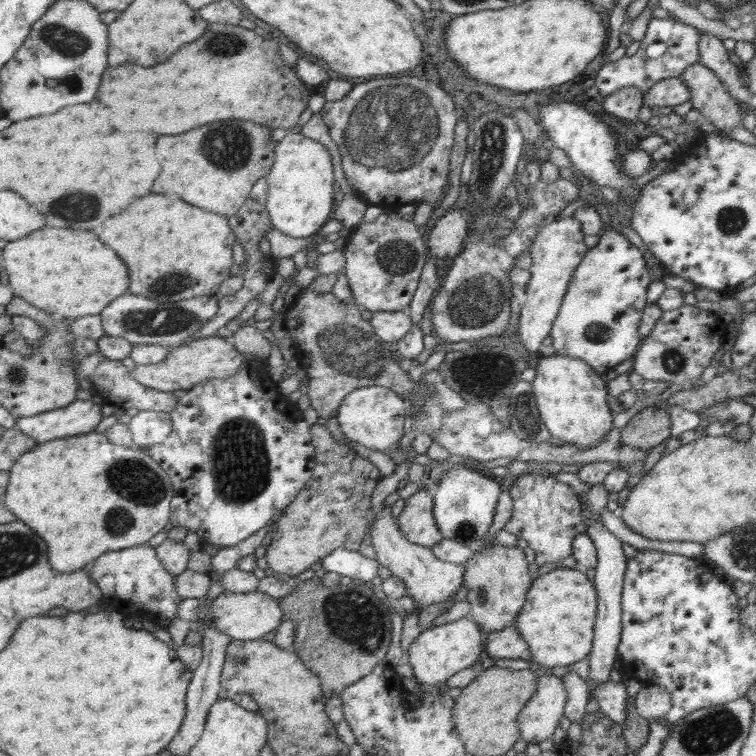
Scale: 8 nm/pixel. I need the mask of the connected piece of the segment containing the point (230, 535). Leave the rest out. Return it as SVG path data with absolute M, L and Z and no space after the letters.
M244 354L244 366L236 374L232 374L228 378L208 378L204 382L198 382L194 388L187 390L184 396L178 397L176 408L170 412L172 432L168 434L168 438L162 444L142 448L144 453L148 453L152 460L157 462L158 468L164 469L170 477L172 489L174 489L170 523L176 527L186 527L189 532L200 535L204 544L210 543L222 547L236 546L258 530L276 525L279 518L284 515L286 508L300 495L300 490L312 476L316 464L314 458L316 451L312 446L310 426L304 421L302 415L303 405L291 402L288 400L288 396L278 392L277 383L266 373L267 364L267 361L254 360L252 356Z

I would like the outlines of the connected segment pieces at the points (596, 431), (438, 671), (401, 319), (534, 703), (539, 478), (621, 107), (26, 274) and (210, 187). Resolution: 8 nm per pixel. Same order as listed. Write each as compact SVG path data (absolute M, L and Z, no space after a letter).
M542 351L536 365L536 376L532 383L532 391L536 397L536 405L540 416L556 438L563 443L578 446L580 450L588 450L604 440L604 436L614 428L614 418L608 407L607 382L596 374L586 362L562 356L555 352Z
M469 615L456 622L449 622L423 630L416 641L408 648L407 660L410 662L414 675L420 684L440 684L447 678L478 662L484 650L486 636Z
M376 311L370 319L376 336L384 342L394 344L398 339L408 334L412 328L410 316L407 311Z
M542 675L538 678L538 688L534 690L532 698L528 700L528 704L522 708L516 722L519 723L519 732L521 739L527 743L532 742L538 744L544 740L552 740L554 730L560 726L560 718L564 716L564 708L566 706L566 698L568 691L566 685L562 681L562 677L555 675Z
M542 473L524 474L506 485L514 501L514 512L503 528L503 534L510 533L526 540L528 548L536 554L535 563L539 568L570 557L574 538L578 534L586 534L587 529L581 518L578 494L573 488L558 481L555 476Z
M626 86L606 97L603 108L610 115L614 115L622 120L627 126L629 120L636 120L644 100L645 94L641 90L634 86Z
M46 226L44 230L36 230L36 234L28 234L28 238L9 241L2 255L14 295L58 317L71 319L100 314L130 286L128 268L122 258L92 232L84 230Z
M236 120L210 122L178 136L160 136L156 158L160 158L162 172L152 192L172 192L188 204L232 216L244 204L255 182L270 172L276 146L270 139L269 126Z

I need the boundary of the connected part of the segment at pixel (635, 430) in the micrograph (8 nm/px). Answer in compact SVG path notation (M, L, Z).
M660 404L645 407L621 428L620 441L638 449L652 449L671 437L670 424L669 411Z

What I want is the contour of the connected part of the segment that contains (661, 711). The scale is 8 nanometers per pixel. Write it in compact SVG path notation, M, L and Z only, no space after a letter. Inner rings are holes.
M643 684L635 696L636 712L648 721L664 717L670 705L672 696L664 686Z

